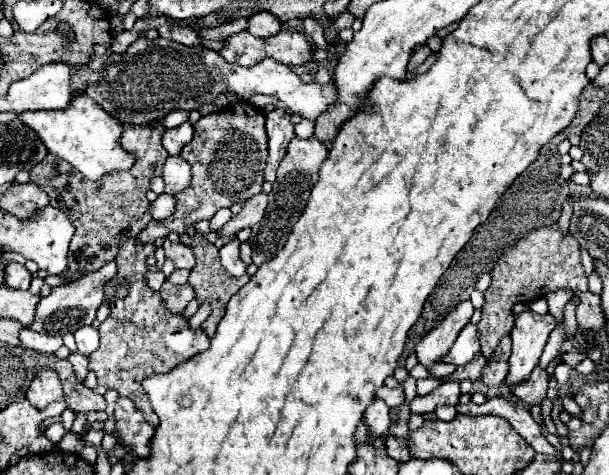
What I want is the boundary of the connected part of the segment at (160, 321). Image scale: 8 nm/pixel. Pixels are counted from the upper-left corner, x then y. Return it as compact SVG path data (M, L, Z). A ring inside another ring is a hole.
M128 239L120 245L120 251L116 255L118 273L112 281L104 285L104 293L114 293L118 285L128 287L128 295L118 299L114 297L110 301L110 315L108 319L98 327L100 331L100 347L90 353L90 371L96 373L98 383L106 385L108 389L116 389L122 397L128 397L134 401L136 409L144 415L144 419L156 427L158 419L148 403L148 397L142 389L142 379L152 373L168 373L178 363L188 361L188 357L194 357L196 353L204 351L210 345L210 339L200 329L190 329L188 321L180 315L168 315L164 311L164 303L156 291L152 291L146 285L146 273L148 273L148 257L154 255L154 245L146 243L140 245L134 239Z

